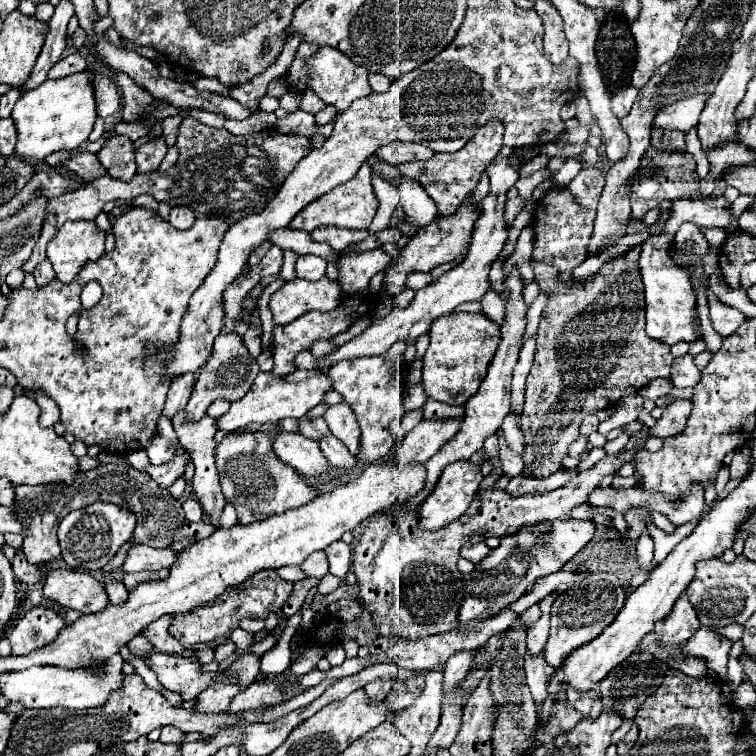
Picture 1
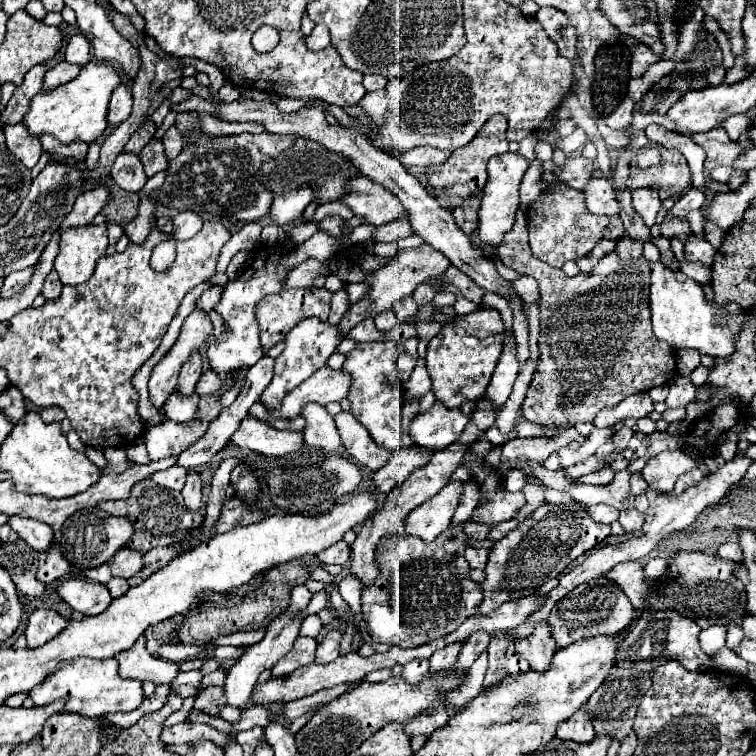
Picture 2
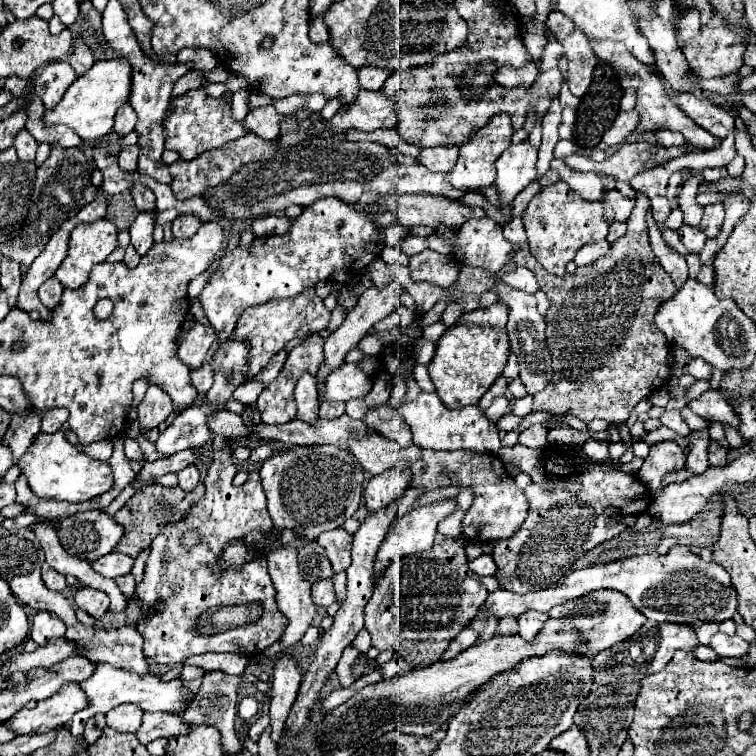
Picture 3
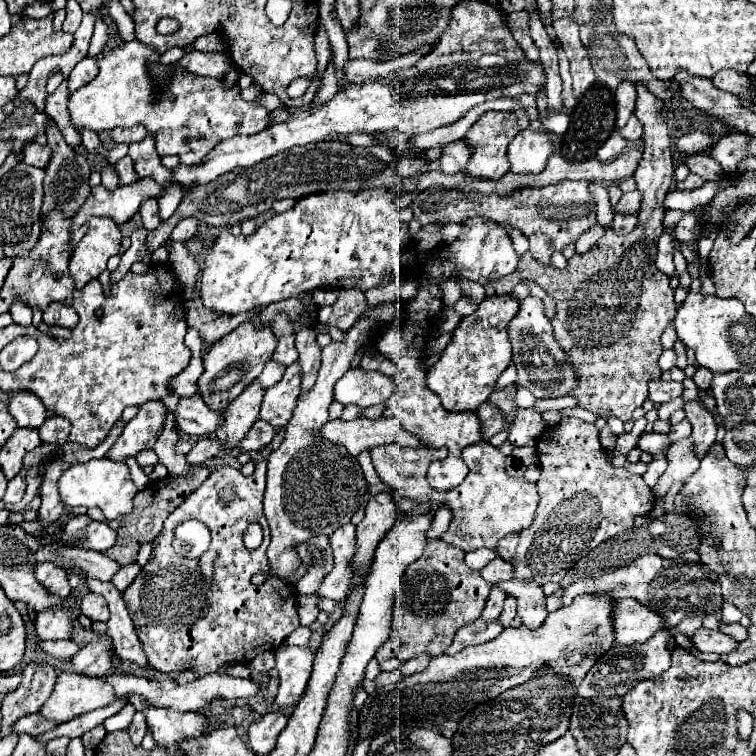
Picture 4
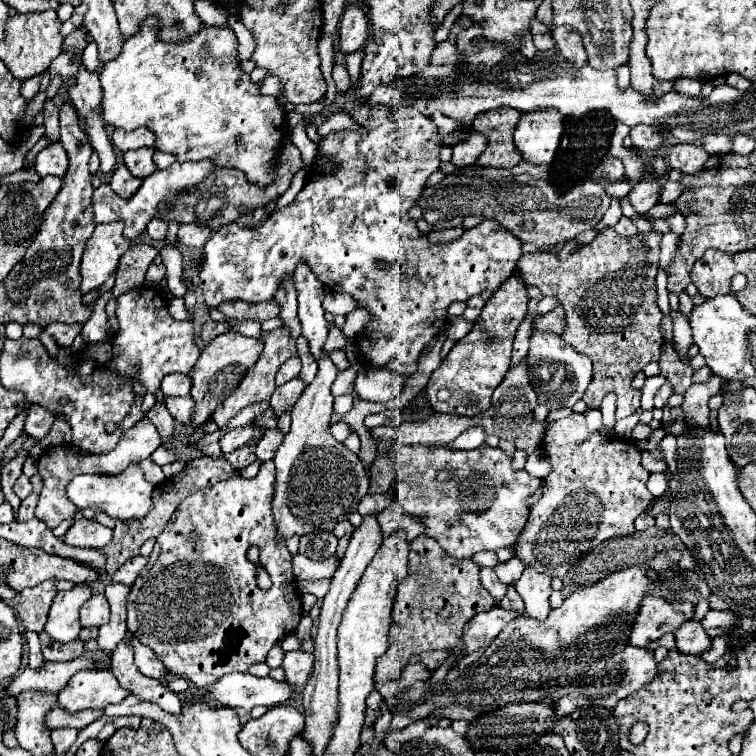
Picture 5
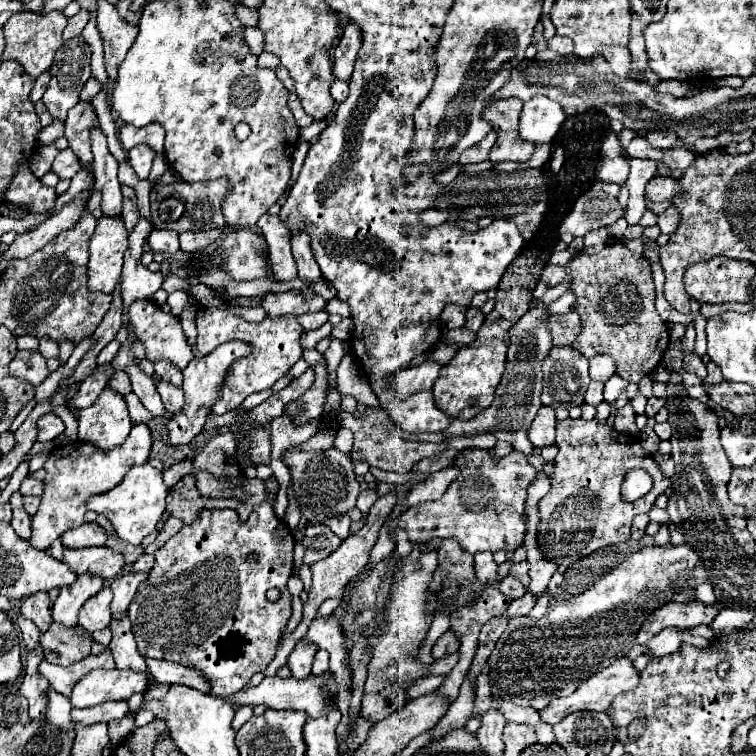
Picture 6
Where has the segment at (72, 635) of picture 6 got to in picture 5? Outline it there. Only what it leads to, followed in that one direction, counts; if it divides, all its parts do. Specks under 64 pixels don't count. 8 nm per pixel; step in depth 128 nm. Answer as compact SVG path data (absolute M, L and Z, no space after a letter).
M46 632L40 634L40 642L42 642L42 654L46 660L72 660L72 658L78 658L84 650L82 640L72 640L62 644L58 640L52 640Z

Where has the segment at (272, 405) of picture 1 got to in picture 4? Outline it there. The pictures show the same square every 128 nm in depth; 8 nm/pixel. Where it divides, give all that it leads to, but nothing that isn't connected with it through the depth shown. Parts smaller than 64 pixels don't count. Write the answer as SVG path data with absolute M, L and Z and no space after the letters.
M350 368L334 390L334 400L342 404L360 404L362 408L384 402L394 390L392 378L380 372L366 372L362 368Z

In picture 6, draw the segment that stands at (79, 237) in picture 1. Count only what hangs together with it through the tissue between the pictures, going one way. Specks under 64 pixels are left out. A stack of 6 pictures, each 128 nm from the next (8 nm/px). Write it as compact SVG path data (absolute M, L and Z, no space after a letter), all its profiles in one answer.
M102 216L90 238L88 290L112 292L122 272L122 256L128 248L128 230L114 216Z

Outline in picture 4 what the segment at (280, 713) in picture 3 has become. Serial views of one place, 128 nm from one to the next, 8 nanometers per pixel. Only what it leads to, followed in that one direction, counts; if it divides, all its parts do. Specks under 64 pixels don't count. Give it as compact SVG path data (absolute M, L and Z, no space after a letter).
M282 644L276 650L276 670L280 676L280 686L274 704L280 710L288 710L298 702L312 672L312 662L314 652L310 652L310 648L306 646Z

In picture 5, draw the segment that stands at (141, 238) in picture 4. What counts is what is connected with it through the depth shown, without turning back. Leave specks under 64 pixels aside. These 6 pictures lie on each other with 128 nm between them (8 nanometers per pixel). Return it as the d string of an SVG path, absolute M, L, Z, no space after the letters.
M112 290L110 292L104 292L96 304L94 304L94 312L90 316L90 320L84 324L82 328L82 338L84 342L92 344L92 342L100 342L100 340L106 340L112 336L112 328L108 324L108 318L106 318L106 312L104 312L104 304L108 302L108 298L112 296Z

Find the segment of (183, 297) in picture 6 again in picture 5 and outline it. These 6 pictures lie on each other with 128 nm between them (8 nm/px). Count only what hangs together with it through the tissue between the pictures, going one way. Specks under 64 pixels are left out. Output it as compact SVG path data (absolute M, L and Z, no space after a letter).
M166 222L168 224L168 236L162 240L162 250L160 250L160 256L162 256L162 264L166 268L166 280L168 280L168 290L172 296L184 296L186 294L186 288L184 288L184 282L182 282L182 252L178 246L178 238L176 238L176 232L178 232L178 226L176 222Z

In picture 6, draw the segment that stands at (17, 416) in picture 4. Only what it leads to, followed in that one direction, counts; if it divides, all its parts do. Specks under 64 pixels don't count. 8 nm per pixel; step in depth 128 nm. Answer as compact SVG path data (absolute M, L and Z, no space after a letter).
M48 412L48 414L40 416L36 424L38 424L38 436L36 436L36 438L38 438L40 442L54 440L58 434L64 432L64 424L62 424L62 420L60 420L54 412Z

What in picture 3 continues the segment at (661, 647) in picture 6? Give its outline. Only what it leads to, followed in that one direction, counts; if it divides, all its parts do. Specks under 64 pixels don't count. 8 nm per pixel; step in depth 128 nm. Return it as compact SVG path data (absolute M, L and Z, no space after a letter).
M718 632L712 638L710 646L722 658L744 658L746 652L748 652L748 648L750 648L750 642L742 640L740 636L726 636L726 634Z

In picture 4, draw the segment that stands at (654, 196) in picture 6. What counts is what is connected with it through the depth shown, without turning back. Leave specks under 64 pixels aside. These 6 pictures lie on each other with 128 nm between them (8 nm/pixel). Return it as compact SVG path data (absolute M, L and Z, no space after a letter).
M634 190L634 192L622 194L622 198L618 200L614 212L620 214L620 216L632 216L632 214L638 212L638 208L640 208L640 192Z

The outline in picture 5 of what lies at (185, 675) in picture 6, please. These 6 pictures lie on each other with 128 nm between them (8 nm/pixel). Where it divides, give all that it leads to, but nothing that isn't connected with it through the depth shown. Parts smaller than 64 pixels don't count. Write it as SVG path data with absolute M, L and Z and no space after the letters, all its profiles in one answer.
M128 632L128 638L126 638L128 646L134 650L134 662L138 666L138 670L144 674L144 676L150 676L150 678L160 678L162 674L166 674L166 668L162 666L162 662L156 658L156 654L146 648L144 644L140 644L140 640L136 640L136 636L132 636Z

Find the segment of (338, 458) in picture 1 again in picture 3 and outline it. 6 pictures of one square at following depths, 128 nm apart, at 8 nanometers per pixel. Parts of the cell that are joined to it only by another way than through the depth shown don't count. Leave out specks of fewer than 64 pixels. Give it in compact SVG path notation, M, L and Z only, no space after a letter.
M304 374L296 384L296 406L298 414L296 418L312 424L318 418L318 390L316 390L316 378L310 374Z

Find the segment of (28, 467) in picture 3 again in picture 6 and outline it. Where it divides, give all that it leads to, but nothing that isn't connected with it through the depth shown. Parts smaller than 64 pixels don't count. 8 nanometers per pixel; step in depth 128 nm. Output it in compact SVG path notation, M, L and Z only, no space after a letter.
M150 464L132 466L118 486L114 486L108 492L102 492L100 496L90 496L86 508L110 518L116 534L122 540L138 546L142 542L142 538L148 536L156 528L156 524L166 508L166 502L164 502L166 494L168 494L168 488L162 482L162 472L154 470Z

